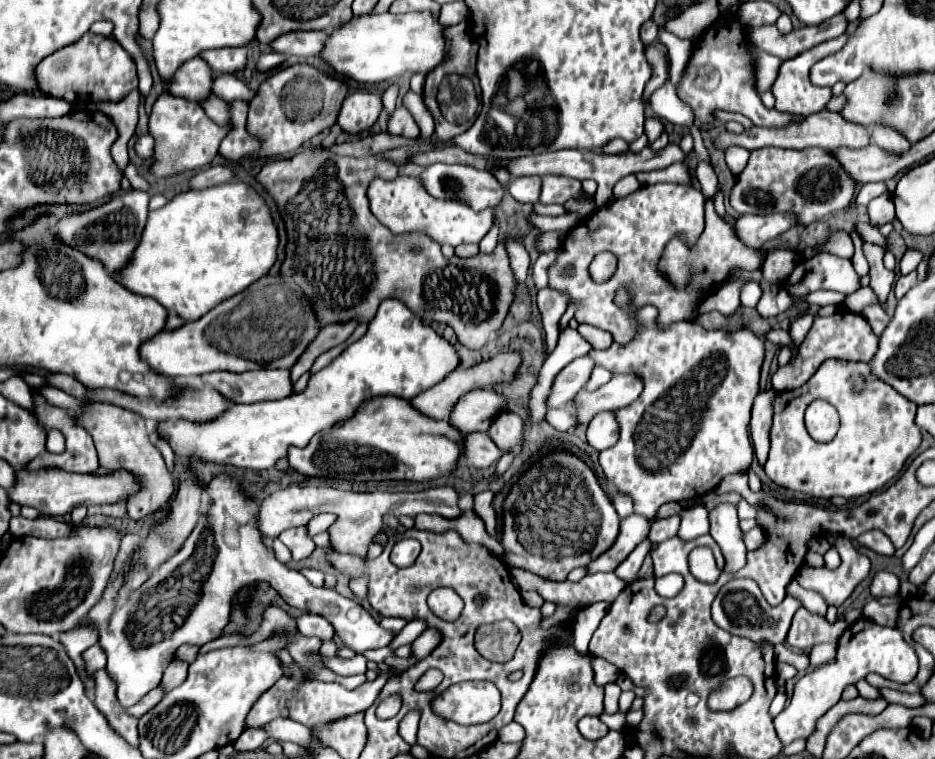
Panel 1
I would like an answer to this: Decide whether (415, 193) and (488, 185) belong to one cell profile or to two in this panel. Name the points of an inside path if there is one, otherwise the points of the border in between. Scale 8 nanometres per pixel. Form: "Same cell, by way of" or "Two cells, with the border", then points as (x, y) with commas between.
Two cells, with the border (419, 177), (421, 178), (421, 183), (423, 183), (426, 190), (433, 197), (464, 201), (477, 213), (490, 209), (491, 213), (494, 214)

